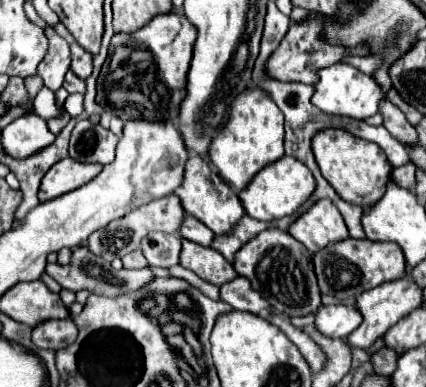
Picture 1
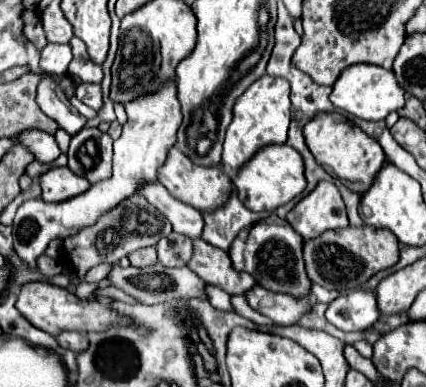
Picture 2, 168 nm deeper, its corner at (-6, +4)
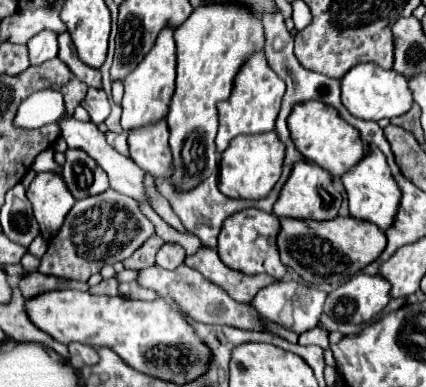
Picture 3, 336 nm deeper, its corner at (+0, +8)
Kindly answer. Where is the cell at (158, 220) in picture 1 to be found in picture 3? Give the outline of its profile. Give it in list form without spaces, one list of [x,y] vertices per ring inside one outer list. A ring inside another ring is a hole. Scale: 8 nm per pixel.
[[[106,190],[100,196],[78,200],[68,212],[60,232],[48,244],[46,254],[40,260],[38,272],[58,276],[66,280],[86,282],[92,274],[100,272],[102,266],[126,260],[136,248],[140,248],[154,234],[152,222],[138,210],[134,198]]]

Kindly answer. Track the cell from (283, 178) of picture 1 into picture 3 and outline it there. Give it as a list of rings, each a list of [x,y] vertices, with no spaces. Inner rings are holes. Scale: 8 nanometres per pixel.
[[[276,132],[236,136],[236,140],[232,140],[232,144],[222,152],[218,188],[222,194],[230,198],[248,198],[248,200],[264,198],[282,174],[282,160],[284,144],[278,140]]]

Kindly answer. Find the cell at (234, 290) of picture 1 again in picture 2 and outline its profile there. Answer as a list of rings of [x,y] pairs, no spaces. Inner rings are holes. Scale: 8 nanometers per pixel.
[[[258,284],[252,286],[244,296],[256,312],[268,316],[276,324],[296,324],[312,304],[310,298],[294,300],[292,296],[270,292]]]

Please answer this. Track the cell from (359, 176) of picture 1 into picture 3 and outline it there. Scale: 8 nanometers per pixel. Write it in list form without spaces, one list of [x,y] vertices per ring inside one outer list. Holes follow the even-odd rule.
[[[322,102],[296,104],[288,116],[288,128],[290,128],[290,136],[292,136],[296,150],[306,160],[328,168],[334,176],[342,176],[344,172],[348,172],[348,168],[356,166],[366,152],[356,128],[352,128],[348,122],[344,122],[338,116],[336,108],[322,104]]]

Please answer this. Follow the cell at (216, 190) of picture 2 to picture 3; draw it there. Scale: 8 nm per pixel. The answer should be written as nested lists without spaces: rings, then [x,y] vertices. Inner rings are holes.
[[[158,120],[128,132],[130,158],[154,178],[168,178],[172,174],[172,152],[166,130],[166,120]]]

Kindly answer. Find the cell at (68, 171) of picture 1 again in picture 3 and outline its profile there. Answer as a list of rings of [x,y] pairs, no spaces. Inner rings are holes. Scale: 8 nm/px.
[[[48,172],[36,174],[30,188],[26,190],[26,196],[40,226],[40,236],[44,240],[52,240],[74,204],[74,198],[68,192],[62,176],[52,176]]]

